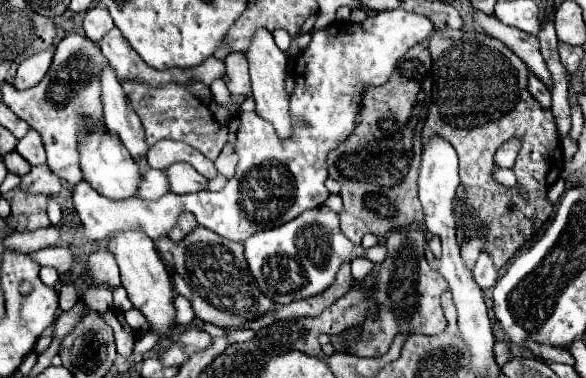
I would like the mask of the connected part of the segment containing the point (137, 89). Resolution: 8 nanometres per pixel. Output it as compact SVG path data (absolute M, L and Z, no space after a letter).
M122 80L122 88L140 116L144 130L146 130L146 144L152 148L160 140L180 140L188 146L200 150L206 158L216 160L222 152L222 146L228 140L228 126L234 114L240 110L244 96L232 96L234 110L216 104L210 88L202 82L188 82L188 84L164 84L164 86L150 86L140 80Z

